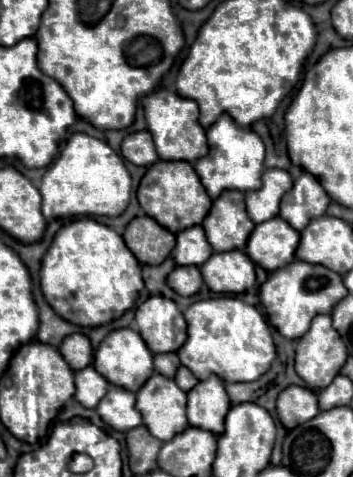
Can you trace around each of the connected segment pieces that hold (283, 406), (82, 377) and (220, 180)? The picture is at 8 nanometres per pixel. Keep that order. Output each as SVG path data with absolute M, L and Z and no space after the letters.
M288 386L278 396L278 418L286 430L300 426L300 422L308 422L314 418L318 410L318 398L312 390L302 386Z
M88 366L84 370L74 372L76 380L76 394L74 398L84 406L84 408L96 408L98 402L104 398L108 392L108 382L104 376L100 376L94 366Z
M222 114L218 122L214 122L206 130L208 138L208 156L196 160L194 170L204 182L208 196L216 200L224 190L258 190L262 186L260 176L264 170L264 142L262 138L248 128L240 128L228 114Z

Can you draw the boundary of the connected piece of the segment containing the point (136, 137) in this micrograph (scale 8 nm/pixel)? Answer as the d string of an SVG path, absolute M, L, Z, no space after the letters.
M146 130L128 134L121 144L120 151L124 159L136 164L136 166L146 166L148 168L158 160L152 136Z

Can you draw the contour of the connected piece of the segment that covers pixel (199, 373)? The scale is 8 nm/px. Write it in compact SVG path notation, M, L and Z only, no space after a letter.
M232 296L210 298L194 302L184 318L188 322L188 340L178 350L182 366L188 366L198 380L216 374L224 382L254 382L258 380L276 358L276 348L270 336L270 328L262 314Z

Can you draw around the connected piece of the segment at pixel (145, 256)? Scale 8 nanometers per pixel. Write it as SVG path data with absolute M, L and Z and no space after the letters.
M136 216L136 218L126 226L124 242L126 242L126 246L132 250L132 254L136 254L136 258L138 258L140 264L162 264L162 262L170 256L170 250L172 250L174 244L176 244L176 236L174 236L172 232L164 230L154 218Z

